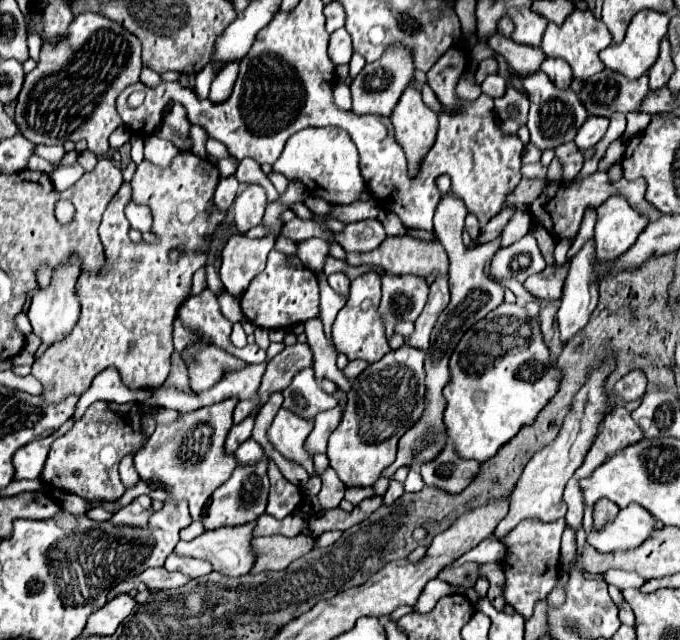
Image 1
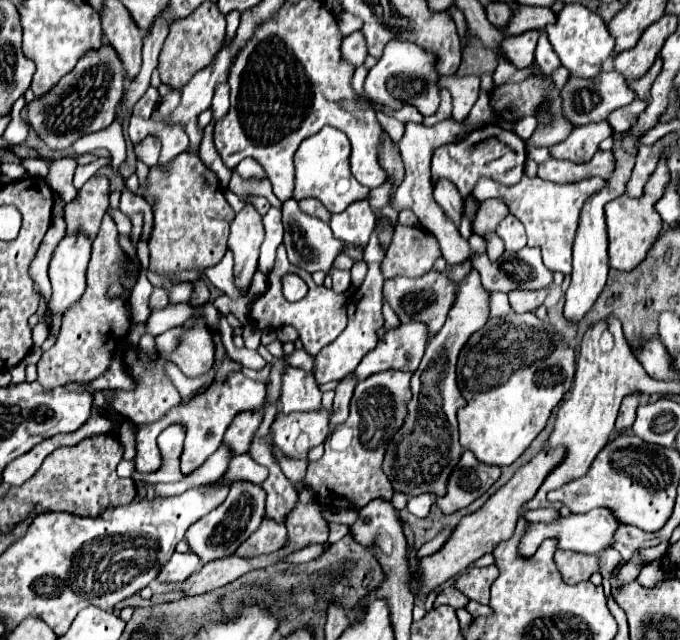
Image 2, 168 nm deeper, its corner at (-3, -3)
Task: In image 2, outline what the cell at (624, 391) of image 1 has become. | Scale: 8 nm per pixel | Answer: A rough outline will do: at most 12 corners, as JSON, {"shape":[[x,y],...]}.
{"shape":[[640,393],[626,395],[616,419],[618,427],[632,427]]}

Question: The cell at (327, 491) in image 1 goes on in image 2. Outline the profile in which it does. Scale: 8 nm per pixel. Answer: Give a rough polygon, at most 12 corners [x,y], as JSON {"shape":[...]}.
{"shape":[[328,411],[280,413],[272,443],[290,459],[330,435]]}

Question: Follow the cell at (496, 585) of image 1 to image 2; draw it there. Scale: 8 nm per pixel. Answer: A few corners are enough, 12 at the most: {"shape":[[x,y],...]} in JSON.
{"shape":[[496,565],[472,567],[454,585],[472,601],[488,605]]}

